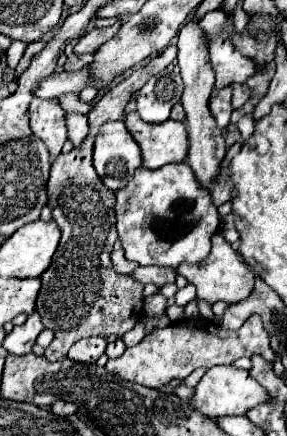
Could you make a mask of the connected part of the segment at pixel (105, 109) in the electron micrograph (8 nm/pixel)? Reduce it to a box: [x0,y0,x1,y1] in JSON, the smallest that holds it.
[37,46,177,360]

